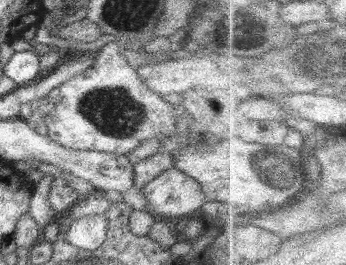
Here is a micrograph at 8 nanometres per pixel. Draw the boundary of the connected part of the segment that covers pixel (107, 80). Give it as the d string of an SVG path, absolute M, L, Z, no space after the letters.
M116 42L105 44L88 70L47 94L54 108L42 115L50 140L64 148L125 155L144 140L175 134L178 118L174 107L144 84L121 50Z

